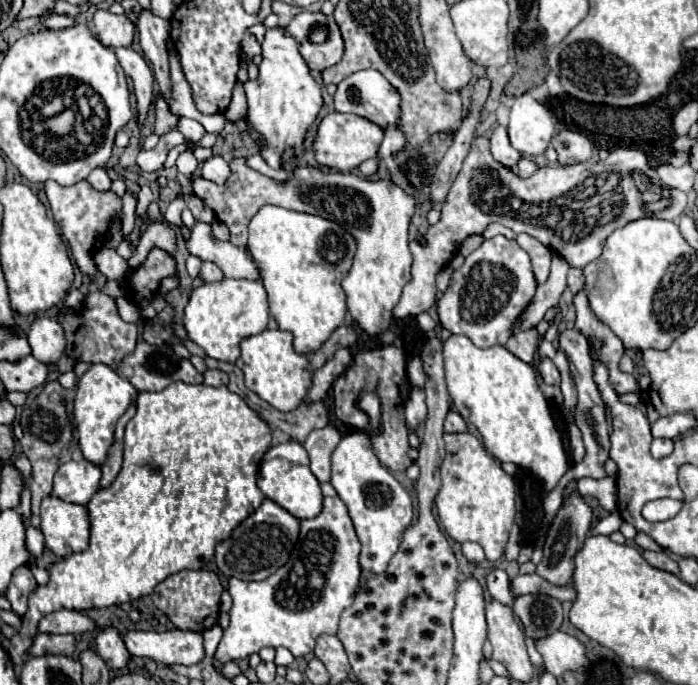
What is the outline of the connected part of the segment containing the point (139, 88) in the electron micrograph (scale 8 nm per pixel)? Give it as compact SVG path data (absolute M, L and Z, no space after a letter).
M113 48L121 68L133 80L135 96L137 96L137 110L139 110L139 124L143 124L149 104L153 102L153 74L147 66L145 58L135 52L133 48Z

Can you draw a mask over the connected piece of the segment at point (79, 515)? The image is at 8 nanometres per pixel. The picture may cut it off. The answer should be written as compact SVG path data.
M47 496L41 502L41 532L55 556L83 552L89 546L89 516L81 504Z

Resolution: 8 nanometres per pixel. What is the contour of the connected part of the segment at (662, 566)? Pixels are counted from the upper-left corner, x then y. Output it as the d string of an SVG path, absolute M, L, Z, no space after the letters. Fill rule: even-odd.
M645 550L643 556L645 556L645 560L647 560L651 566L655 566L655 568L659 568L659 570L667 570L667 572L671 572L671 574L679 574L677 562L675 562L667 552L651 552L651 550Z

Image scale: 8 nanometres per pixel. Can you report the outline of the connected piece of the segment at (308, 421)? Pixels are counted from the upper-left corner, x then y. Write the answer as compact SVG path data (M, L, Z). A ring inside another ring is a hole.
M205 358L207 368L213 370L223 370L229 374L231 384L229 390L239 394L249 408L253 408L263 420L267 420L269 426L281 428L283 432L287 432L293 440L303 442L309 432L313 432L315 428L325 428L327 421L329 421L329 412L326 409L323 401L307 402L301 404L297 410L293 412L279 412L275 410L271 404L267 404L265 400L261 400L255 392L251 392L245 384L243 384L243 372L235 366L235 364L227 364L227 362L219 362L213 358Z

